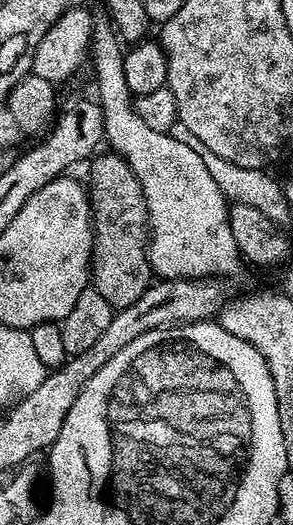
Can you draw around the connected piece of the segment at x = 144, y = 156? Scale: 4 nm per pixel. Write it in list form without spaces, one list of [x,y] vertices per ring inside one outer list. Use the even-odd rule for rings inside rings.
[[[94,23],[91,40],[91,56],[92,59],[97,59],[97,93],[95,96],[103,110],[107,144],[113,147],[110,149],[116,155],[123,157],[129,163],[129,169],[137,175],[137,180],[141,183],[141,193],[145,196],[145,213],[149,216],[147,251],[150,269],[158,277],[167,280],[221,278],[219,276],[235,271],[237,260],[239,261],[239,251],[235,234],[231,232],[229,225],[230,205],[215,179],[211,178],[211,174],[208,173],[200,151],[192,143],[184,144],[183,141],[176,140],[169,132],[151,130],[151,126],[143,122],[143,118],[138,114],[134,101],[131,99],[127,78],[123,74],[125,57],[112,23]]]

